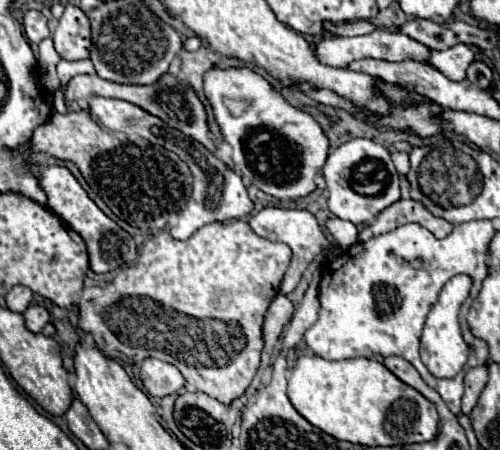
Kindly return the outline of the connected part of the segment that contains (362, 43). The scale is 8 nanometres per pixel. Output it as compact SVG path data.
M380 28L374 34L354 36L354 38L328 36L326 40L316 42L314 48L318 50L318 58L322 58L322 62L326 62L328 66L348 66L350 62L362 60L362 58L376 58L376 60L388 60L388 62L404 62L404 60L428 62L430 58L430 48L422 46L420 42L414 42L412 38L406 38L404 34L392 34L386 28Z

